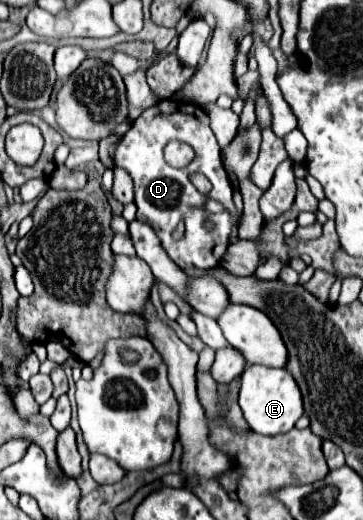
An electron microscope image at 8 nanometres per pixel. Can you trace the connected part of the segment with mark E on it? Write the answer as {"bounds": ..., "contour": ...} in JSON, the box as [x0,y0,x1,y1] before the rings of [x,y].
{"bounds":[239,366,303,436],"contour":[[[249,366],[241,374],[241,392],[239,392],[239,406],[251,430],[275,436],[289,432],[295,422],[303,416],[303,400],[295,378],[285,368],[269,368],[269,366]]]}

